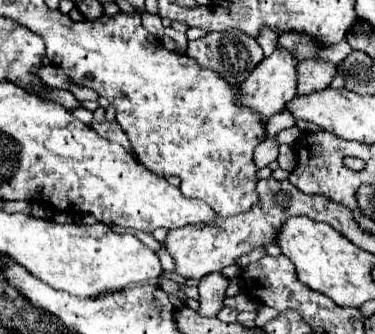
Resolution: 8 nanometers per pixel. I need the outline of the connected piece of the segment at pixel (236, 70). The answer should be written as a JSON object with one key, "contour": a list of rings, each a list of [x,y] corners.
{"contour":[[[239,30],[211,32],[199,40],[189,42],[185,54],[195,58],[197,62],[201,62],[201,66],[209,66],[211,70],[217,70],[231,84],[243,82],[253,72],[253,68],[263,60],[263,50],[257,44],[257,40],[253,40],[251,36],[247,36],[245,32],[239,32]]]}

